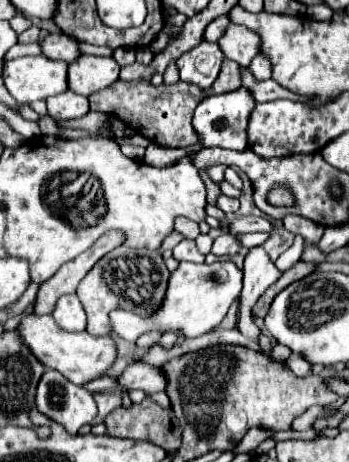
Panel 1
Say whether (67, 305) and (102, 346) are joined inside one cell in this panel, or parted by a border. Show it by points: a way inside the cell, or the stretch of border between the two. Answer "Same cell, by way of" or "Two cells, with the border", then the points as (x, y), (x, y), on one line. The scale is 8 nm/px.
Two cells, with the border (52, 315), (54, 317), (54, 320), (58, 323), (58, 326), (61, 326), (64, 330), (72, 332), (85, 331)

